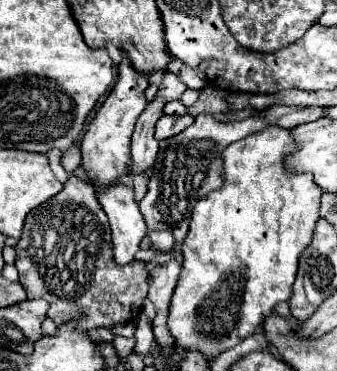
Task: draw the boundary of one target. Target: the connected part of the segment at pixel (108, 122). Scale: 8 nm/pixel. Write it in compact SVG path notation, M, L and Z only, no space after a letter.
M123 54L121 64L119 64L117 84L113 86L107 100L101 104L101 108L93 116L81 140L81 154L83 154L81 168L83 168L83 174L95 182L95 186L111 186L113 182L117 182L117 178L129 172L131 134L133 134L137 116L143 112L147 104L147 98L145 98L147 86L149 86L149 74L139 74L131 66L131 60L127 58L127 54Z

